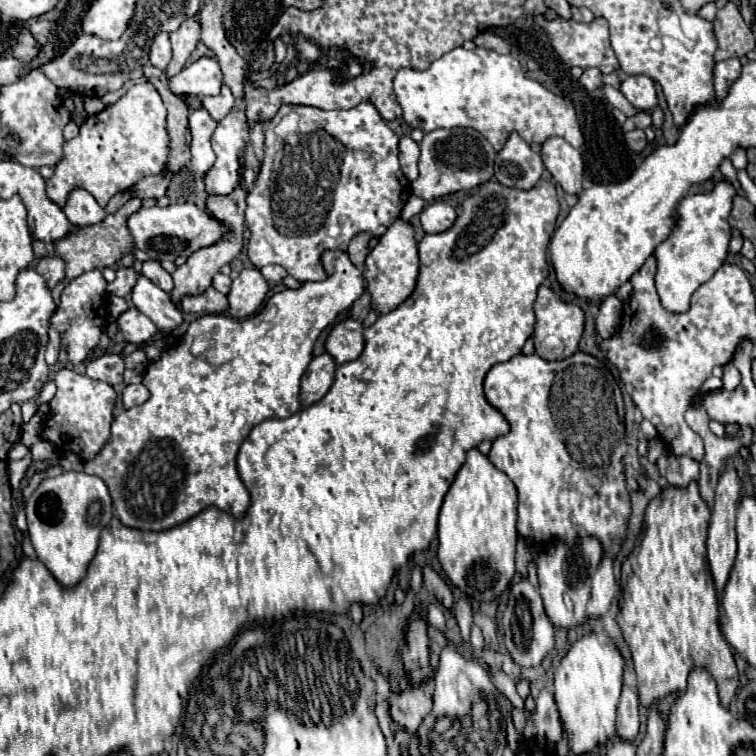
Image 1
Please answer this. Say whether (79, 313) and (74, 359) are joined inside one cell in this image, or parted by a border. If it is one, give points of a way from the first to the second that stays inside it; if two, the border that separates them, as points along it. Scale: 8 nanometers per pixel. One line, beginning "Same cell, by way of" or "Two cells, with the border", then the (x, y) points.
Same cell, by way of (74, 334)

